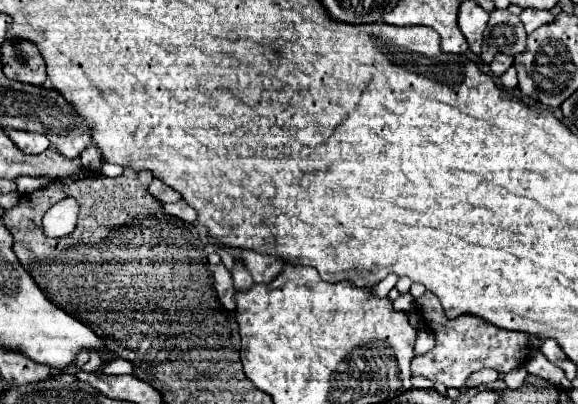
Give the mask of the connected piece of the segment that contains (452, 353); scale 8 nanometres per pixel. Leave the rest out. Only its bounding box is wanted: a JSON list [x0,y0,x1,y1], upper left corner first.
[412,292,530,388]

